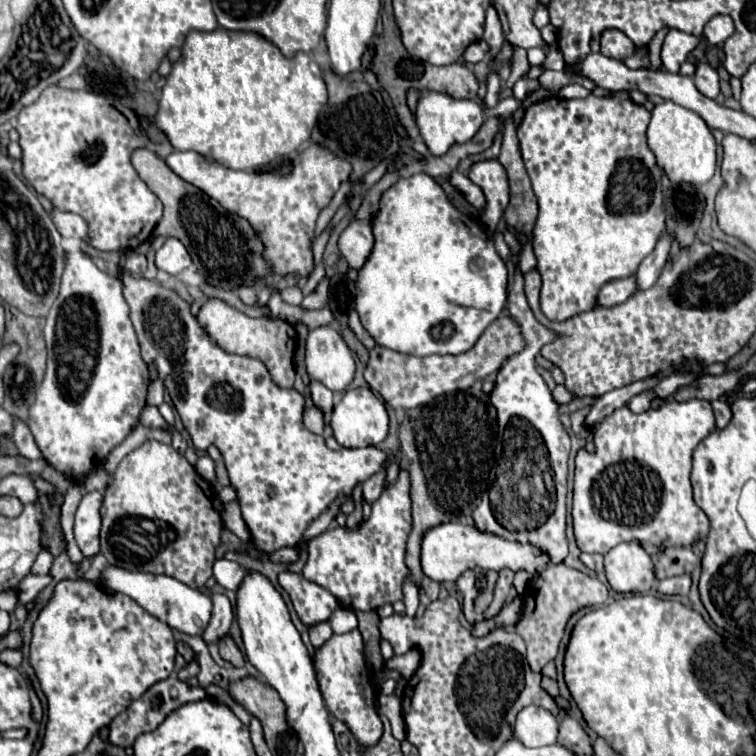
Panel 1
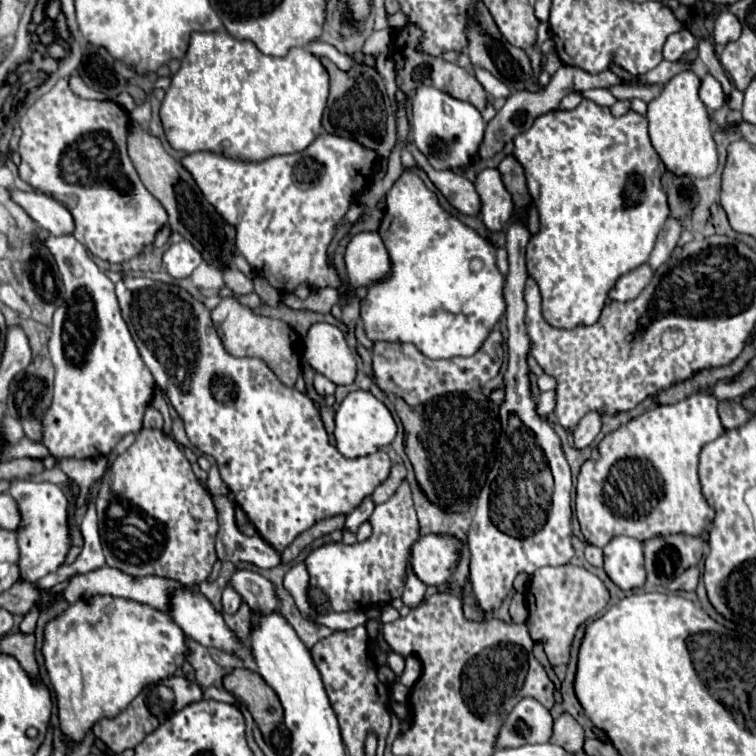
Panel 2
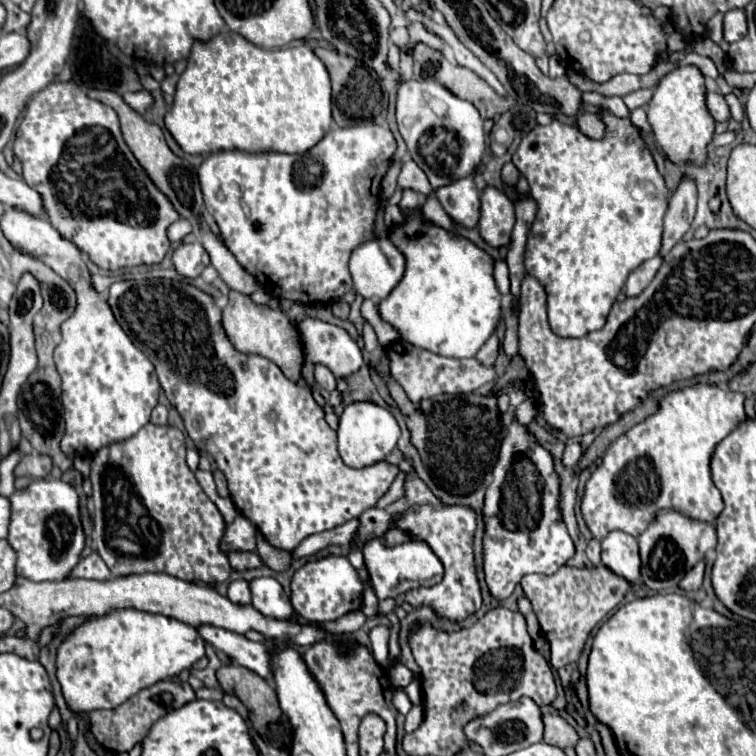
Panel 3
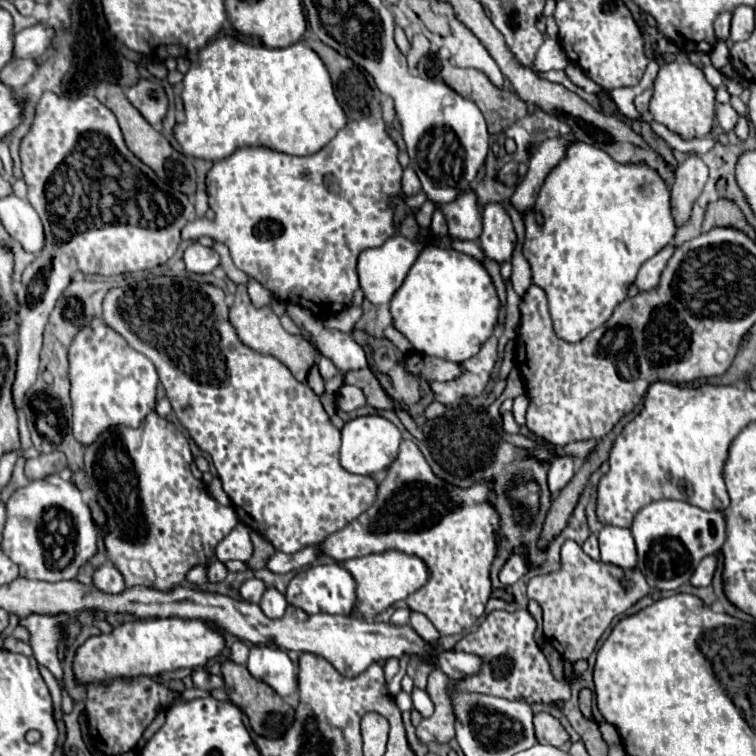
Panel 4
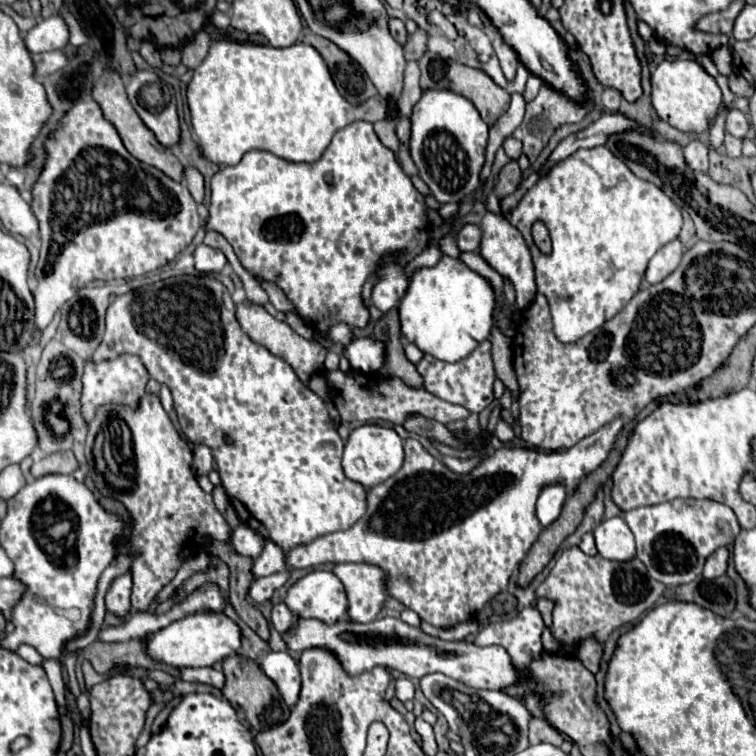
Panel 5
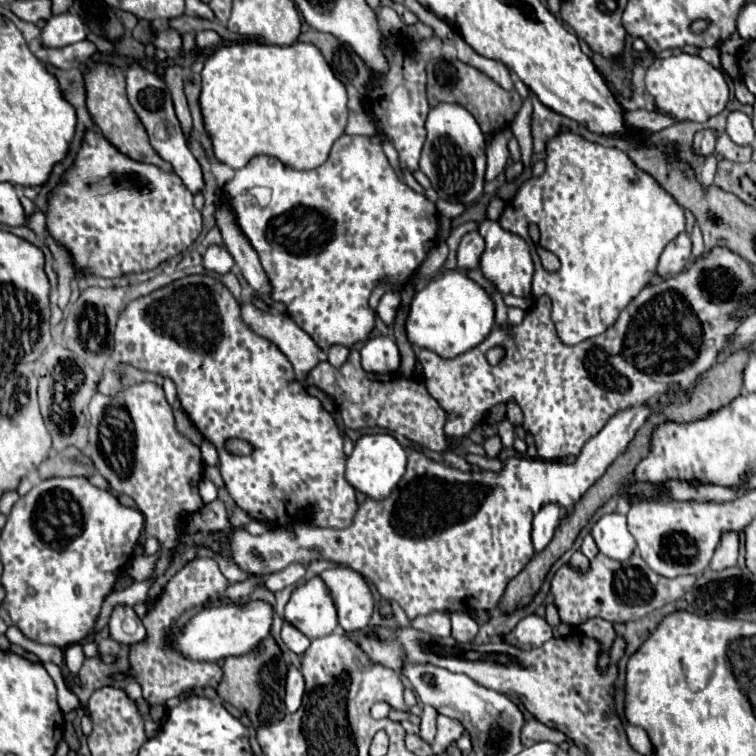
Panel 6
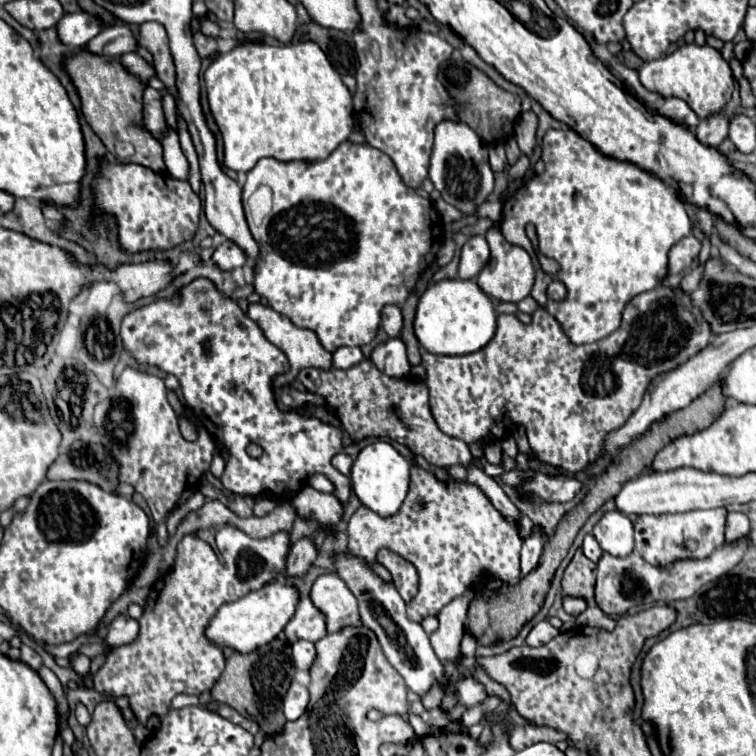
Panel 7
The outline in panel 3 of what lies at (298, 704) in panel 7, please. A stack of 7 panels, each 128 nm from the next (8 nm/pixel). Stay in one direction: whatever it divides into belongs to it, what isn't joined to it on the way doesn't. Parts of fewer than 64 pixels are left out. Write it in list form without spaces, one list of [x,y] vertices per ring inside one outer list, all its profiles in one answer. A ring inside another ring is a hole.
[[[200,626],[198,632],[208,644],[230,656],[236,664],[256,672],[264,680],[272,680],[272,654],[262,642],[252,642],[242,634],[214,626]]]

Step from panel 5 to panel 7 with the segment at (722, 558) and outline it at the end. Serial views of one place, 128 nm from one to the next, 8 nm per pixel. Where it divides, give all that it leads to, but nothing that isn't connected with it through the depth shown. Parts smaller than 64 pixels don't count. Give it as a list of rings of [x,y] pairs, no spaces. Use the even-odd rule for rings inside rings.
[[[728,512],[728,522],[726,522],[726,540],[738,540],[742,536],[748,536],[750,532],[750,520],[744,512]]]

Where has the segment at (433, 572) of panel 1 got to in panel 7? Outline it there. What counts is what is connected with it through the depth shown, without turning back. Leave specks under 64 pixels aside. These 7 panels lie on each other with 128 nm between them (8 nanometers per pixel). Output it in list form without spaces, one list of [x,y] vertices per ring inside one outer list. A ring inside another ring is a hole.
[[[336,574],[318,576],[318,580],[312,586],[310,598],[314,606],[324,614],[328,632],[338,632],[344,626],[362,624],[354,594]]]

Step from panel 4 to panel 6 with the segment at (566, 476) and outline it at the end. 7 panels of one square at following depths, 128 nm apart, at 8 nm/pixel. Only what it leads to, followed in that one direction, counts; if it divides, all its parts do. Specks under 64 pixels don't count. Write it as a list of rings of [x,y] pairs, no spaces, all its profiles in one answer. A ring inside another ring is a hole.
[[[556,504],[542,506],[542,510],[534,516],[534,522],[532,522],[534,552],[542,552],[548,546],[558,524],[560,524],[560,506]]]

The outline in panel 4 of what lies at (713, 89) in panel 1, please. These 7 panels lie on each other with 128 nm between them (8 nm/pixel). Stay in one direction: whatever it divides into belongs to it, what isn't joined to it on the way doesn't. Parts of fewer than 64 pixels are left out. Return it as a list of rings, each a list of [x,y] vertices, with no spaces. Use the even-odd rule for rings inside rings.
[[[718,104],[718,112],[716,112],[716,118],[720,122],[720,126],[726,130],[726,132],[732,132],[736,128],[736,122],[738,122],[738,114],[736,110],[730,106],[730,104]]]

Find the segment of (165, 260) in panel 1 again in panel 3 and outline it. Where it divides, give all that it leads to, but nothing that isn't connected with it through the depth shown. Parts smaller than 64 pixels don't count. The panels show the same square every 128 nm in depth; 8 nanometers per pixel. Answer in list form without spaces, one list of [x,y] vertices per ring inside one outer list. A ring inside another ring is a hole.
[[[182,244],[174,250],[172,262],[176,270],[186,278],[196,278],[202,274],[202,270],[210,264],[208,252],[202,248],[202,244]]]

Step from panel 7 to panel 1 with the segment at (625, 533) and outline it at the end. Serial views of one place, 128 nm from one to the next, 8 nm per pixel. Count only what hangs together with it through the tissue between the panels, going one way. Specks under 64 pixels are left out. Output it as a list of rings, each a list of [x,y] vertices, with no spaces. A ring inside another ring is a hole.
[[[622,542],[604,554],[606,578],[616,592],[648,592],[654,584],[652,560],[636,542]]]

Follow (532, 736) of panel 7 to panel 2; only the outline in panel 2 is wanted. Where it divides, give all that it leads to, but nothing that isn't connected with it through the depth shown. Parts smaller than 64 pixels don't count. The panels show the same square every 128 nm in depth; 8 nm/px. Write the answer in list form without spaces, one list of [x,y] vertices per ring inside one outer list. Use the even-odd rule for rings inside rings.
[[[562,714],[560,718],[554,720],[550,742],[562,746],[564,750],[568,750],[572,754],[580,752],[582,744],[584,744],[584,730],[570,714]]]

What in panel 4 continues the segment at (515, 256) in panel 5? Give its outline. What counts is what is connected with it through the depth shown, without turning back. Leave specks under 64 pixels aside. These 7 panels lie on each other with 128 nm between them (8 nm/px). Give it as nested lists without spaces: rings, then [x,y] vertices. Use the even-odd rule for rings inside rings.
[[[488,204],[482,212],[484,230],[480,234],[480,248],[484,254],[498,262],[512,262],[516,250],[516,232],[502,204]]]

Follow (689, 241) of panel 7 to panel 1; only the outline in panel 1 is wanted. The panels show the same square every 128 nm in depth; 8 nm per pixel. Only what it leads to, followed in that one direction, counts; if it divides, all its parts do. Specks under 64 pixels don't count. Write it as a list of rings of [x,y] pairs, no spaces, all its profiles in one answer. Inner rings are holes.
[[[628,276],[628,278],[622,278],[622,280],[610,280],[602,286],[600,294],[598,294],[598,304],[600,306],[616,306],[616,304],[622,304],[626,302],[634,292],[636,292],[636,276]]]

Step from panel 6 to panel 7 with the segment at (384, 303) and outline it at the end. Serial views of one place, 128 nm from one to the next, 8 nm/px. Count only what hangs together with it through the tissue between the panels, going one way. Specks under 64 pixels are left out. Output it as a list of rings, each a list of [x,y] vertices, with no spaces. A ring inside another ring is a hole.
[[[384,306],[382,310],[382,328],[390,338],[398,338],[402,332],[402,314],[398,306]]]

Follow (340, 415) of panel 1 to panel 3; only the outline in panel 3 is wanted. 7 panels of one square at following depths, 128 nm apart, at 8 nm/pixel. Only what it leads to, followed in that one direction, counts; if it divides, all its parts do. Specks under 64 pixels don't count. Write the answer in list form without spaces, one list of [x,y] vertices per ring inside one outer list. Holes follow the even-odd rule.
[[[354,402],[346,406],[344,414],[340,416],[338,452],[344,464],[348,464],[350,468],[366,468],[386,460],[386,456],[396,448],[398,438],[400,438],[400,428],[394,416],[386,408],[380,408],[372,402]]]

